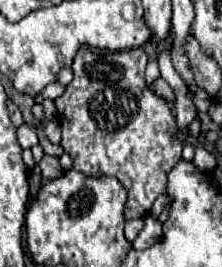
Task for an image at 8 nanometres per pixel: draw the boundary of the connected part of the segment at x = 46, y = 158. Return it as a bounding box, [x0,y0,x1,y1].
[38,155,64,179]

